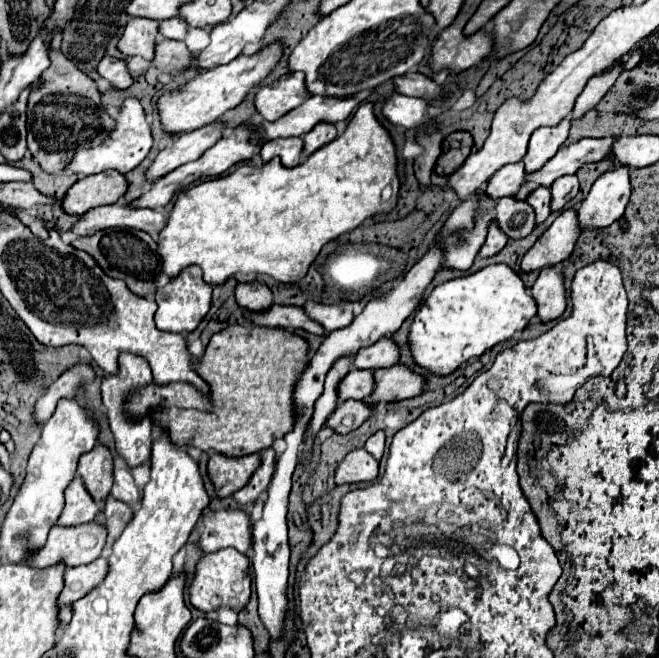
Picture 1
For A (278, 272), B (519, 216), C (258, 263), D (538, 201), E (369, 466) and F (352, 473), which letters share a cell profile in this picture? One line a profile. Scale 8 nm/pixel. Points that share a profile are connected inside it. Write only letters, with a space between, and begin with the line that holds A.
A C
B
D
E F

